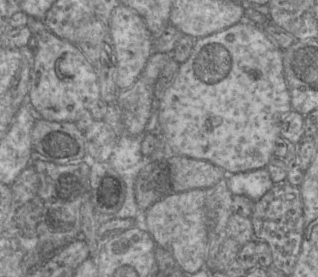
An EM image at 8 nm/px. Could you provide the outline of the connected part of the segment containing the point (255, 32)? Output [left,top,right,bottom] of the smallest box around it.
[158,20,291,174]

